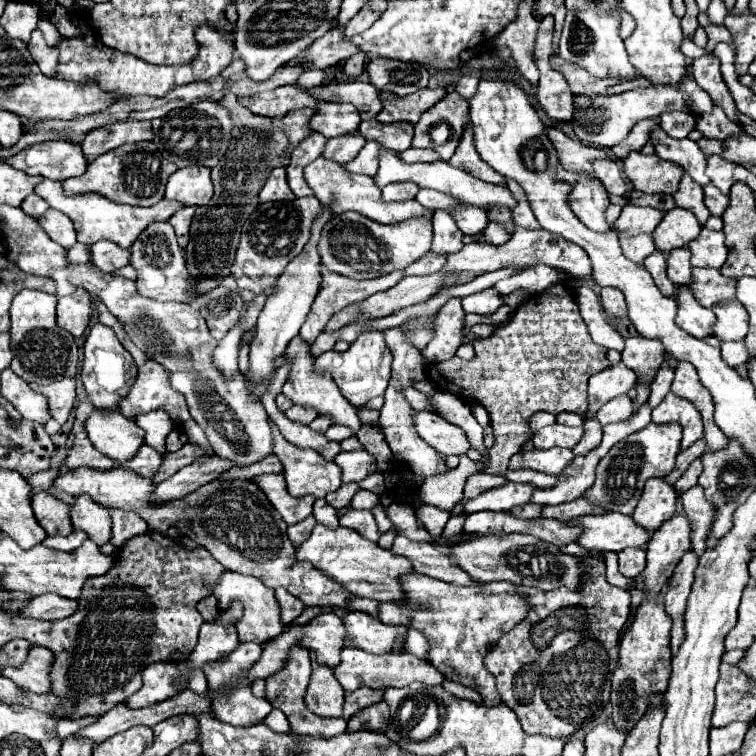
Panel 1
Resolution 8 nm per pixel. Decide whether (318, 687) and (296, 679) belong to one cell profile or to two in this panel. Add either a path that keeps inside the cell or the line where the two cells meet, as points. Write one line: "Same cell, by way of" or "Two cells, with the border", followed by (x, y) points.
Two cells, with the border (309, 652), (311, 675), (304, 695), (306, 707), (309, 709), (309, 712), (315, 713), (317, 716), (331, 718), (342, 716)

